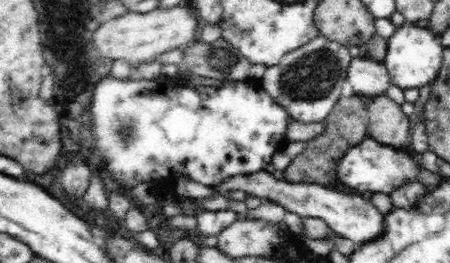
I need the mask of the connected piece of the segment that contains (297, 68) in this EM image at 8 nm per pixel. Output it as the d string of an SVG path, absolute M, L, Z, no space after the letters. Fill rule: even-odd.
M318 35L304 47L282 56L278 64L266 67L262 87L289 117L304 124L322 123L342 97L342 84L347 80L347 68L353 57L349 48Z

